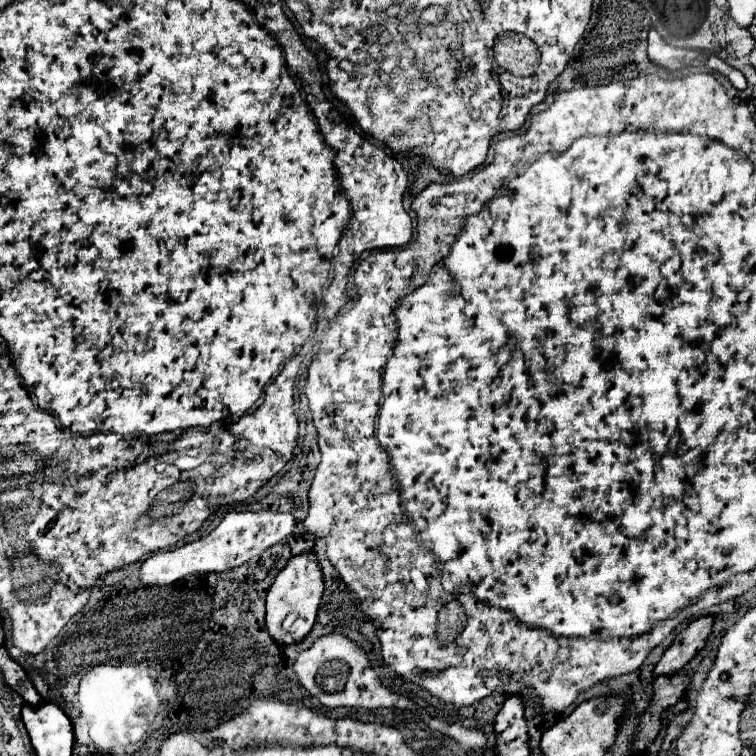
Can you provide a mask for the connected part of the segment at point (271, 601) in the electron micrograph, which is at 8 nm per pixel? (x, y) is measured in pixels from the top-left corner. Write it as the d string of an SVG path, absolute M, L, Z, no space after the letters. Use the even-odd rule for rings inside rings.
M296 556L284 566L284 570L276 576L266 596L266 628L268 634L276 640L276 644L290 646L300 644L306 638L306 634L314 626L322 590L324 580L314 556Z

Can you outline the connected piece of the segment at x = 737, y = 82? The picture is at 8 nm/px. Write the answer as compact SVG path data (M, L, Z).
M716 62L716 68L714 68L714 70L720 72L720 74L724 74L724 76L732 82L732 86L734 86L736 90L746 90L746 78L744 78L738 70L734 70L734 68L726 66L726 64L718 64L718 62Z

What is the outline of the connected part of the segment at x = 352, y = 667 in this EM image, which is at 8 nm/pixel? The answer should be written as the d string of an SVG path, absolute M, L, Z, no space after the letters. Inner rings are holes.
M330 634L318 638L308 650L300 652L294 672L298 676L298 682L310 692L310 696L318 698L322 706L326 708L363 708L374 710L377 708L404 708L410 700L408 696L394 694L388 688L380 684L380 678L370 668L370 662L360 646L356 646L352 640L348 640L342 634Z

